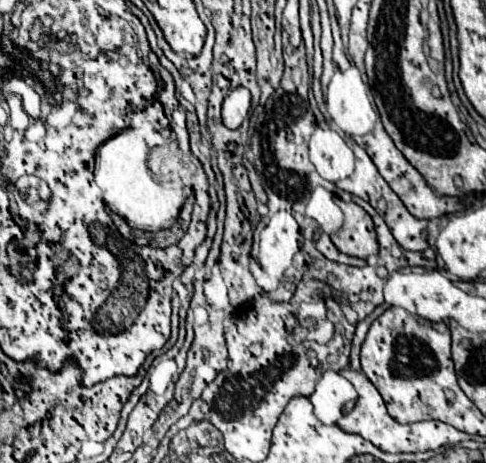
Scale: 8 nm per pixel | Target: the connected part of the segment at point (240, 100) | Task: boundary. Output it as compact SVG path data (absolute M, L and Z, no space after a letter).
M239 86L239 88L233 88L225 100L223 100L223 124L231 130L239 128L241 122L245 120L247 112L249 112L249 106L251 106L251 94L247 88Z

